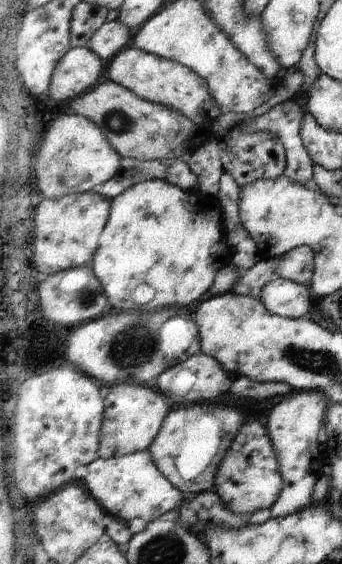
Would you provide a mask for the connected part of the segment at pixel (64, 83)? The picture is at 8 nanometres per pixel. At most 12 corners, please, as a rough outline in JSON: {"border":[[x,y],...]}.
{"border":[[86,46],[70,48],[48,91],[62,101],[91,90],[106,63]]}

